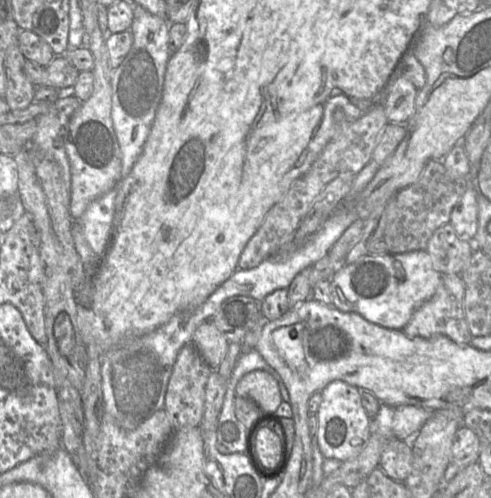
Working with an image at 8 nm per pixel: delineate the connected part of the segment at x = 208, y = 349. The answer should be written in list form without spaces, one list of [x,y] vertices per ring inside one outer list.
[[[210,320],[197,327],[193,335],[193,342],[206,363],[216,370],[222,363],[228,349],[229,341],[226,337]]]

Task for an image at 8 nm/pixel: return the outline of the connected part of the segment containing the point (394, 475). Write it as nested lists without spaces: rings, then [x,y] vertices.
[[[390,440],[381,453],[379,468],[392,480],[403,482],[412,469],[410,441]]]

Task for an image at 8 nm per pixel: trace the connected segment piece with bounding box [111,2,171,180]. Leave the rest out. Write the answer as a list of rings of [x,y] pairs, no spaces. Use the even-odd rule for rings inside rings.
[[[132,2],[132,47],[123,62],[112,70],[112,120],[121,152],[121,180],[127,178],[148,140],[158,106],[162,99],[164,78],[168,61],[170,22],[151,14]]]

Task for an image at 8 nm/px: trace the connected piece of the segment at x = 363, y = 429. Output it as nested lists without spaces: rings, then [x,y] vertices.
[[[342,380],[330,382],[321,391],[322,401],[317,411],[317,444],[324,458],[337,459],[342,462],[355,458],[365,447],[373,422],[362,405],[358,387]]]

